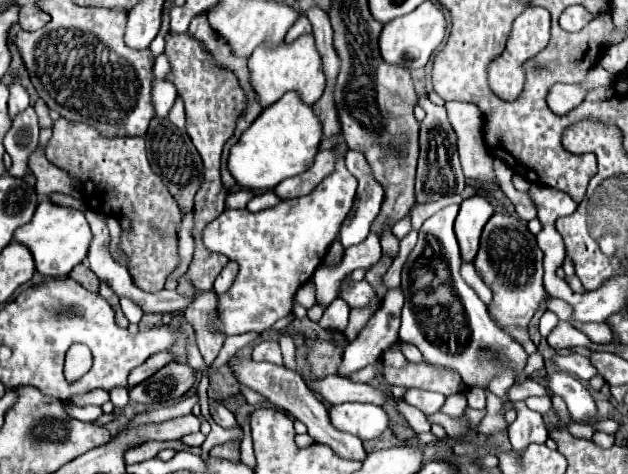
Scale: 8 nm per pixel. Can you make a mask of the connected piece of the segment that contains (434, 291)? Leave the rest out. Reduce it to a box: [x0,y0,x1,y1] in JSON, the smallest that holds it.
[400,205,526,389]

